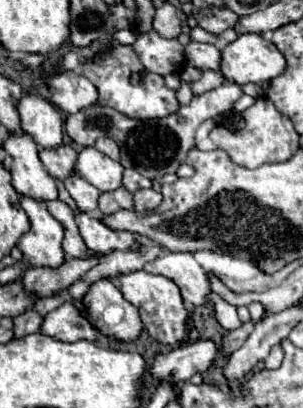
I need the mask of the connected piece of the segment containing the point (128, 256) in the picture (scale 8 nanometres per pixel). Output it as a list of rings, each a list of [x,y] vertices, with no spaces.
[[[137,245],[137,249],[127,249],[127,251],[113,251],[111,255],[103,257],[99,261],[99,265],[95,265],[87,275],[83,275],[79,281],[75,281],[69,291],[73,295],[73,301],[79,301],[85,291],[89,289],[91,283],[99,281],[99,279],[107,279],[107,277],[117,277],[119,273],[131,273],[131,271],[139,271],[143,269],[143,265],[147,261],[153,261],[155,257],[159,257],[161,247],[157,245]]]

